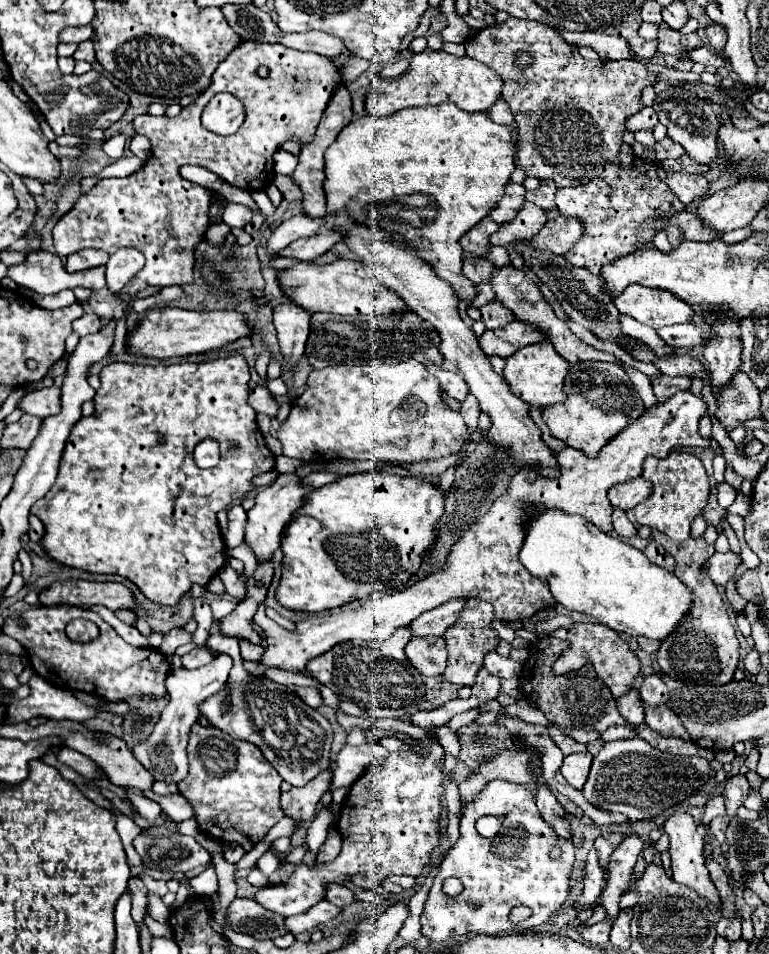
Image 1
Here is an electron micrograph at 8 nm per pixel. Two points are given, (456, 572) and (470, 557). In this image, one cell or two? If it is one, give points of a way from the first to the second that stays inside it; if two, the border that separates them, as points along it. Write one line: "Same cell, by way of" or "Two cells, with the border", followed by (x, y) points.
Same cell, by way of (467, 568)

